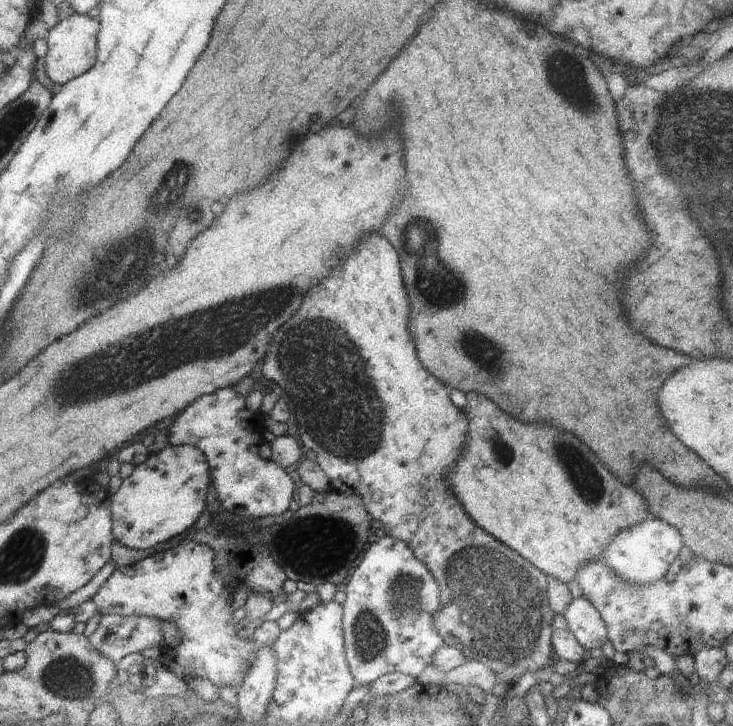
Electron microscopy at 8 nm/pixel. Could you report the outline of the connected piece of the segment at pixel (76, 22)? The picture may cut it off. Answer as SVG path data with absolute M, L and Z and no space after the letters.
M72 14L63 19L49 32L47 41L48 50L45 55L46 76L53 82L64 85L70 80L89 72L98 57L98 39L100 36L101 23L99 18Z

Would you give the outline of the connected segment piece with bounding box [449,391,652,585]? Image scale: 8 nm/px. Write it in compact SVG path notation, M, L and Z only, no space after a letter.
M471 391L466 396L469 442L457 470L449 476L451 487L478 525L509 548L517 548L517 553L551 579L564 585L571 582L583 563L602 558L608 544L621 531L652 518L646 500L635 489L617 481L569 432L541 424L519 424L505 416L487 395Z

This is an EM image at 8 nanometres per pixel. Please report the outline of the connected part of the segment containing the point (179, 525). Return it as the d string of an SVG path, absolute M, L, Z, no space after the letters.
M168 444L158 453L137 465L131 478L126 478L112 495L112 531L117 541L132 549L144 551L155 544L169 542L193 528L205 512L209 490L209 464L200 448L193 445Z

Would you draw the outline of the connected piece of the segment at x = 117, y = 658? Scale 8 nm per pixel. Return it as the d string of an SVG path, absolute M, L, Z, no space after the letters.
M104 615L88 639L117 666L125 654L141 652L161 644L161 635L158 620L147 615Z

